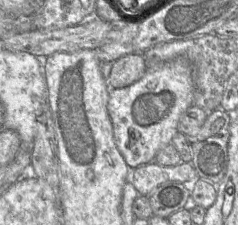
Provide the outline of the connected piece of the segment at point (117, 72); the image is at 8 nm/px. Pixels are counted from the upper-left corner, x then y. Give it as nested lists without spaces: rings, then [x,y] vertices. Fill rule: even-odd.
[[[131,53],[120,57],[112,64],[108,85],[112,89],[127,87],[141,79],[147,70],[143,53]]]

